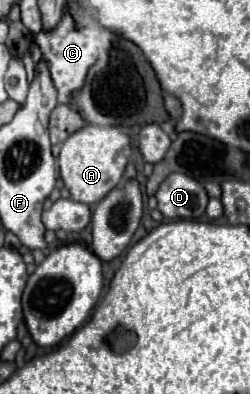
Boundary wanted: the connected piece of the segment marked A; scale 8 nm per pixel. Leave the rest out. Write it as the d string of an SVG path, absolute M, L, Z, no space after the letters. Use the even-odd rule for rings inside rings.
M88 122L79 131L75 131L61 145L59 153L59 173L65 187L71 193L71 199L85 205L101 201L109 191L113 191L121 183L129 155L131 155L131 139L117 127L91 125Z

